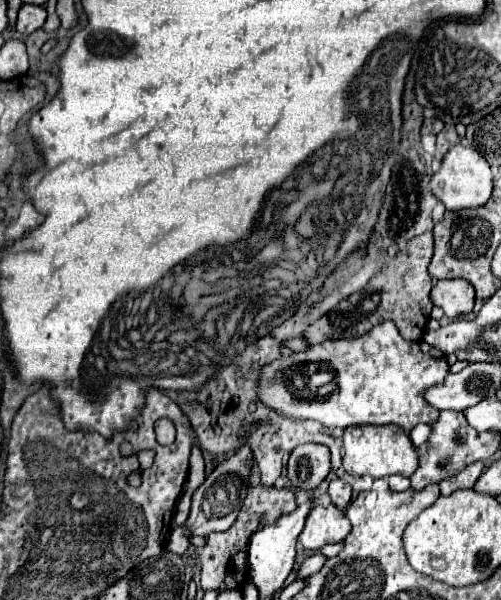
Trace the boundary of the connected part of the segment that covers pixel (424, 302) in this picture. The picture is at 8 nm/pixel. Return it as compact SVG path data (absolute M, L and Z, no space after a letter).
M426 232L422 236L416 236L400 254L396 256L396 262L388 262L382 272L378 272L370 282L348 296L344 302L346 306L338 306L338 312L328 312L326 320L316 320L308 326L304 332L304 338L312 344L336 340L336 338L358 338L378 326L384 320L394 320L400 334L406 340L420 340L426 332L428 318L432 312L432 300L430 300L430 288L432 288L432 276L428 272L430 258L434 256L434 238L432 232Z

